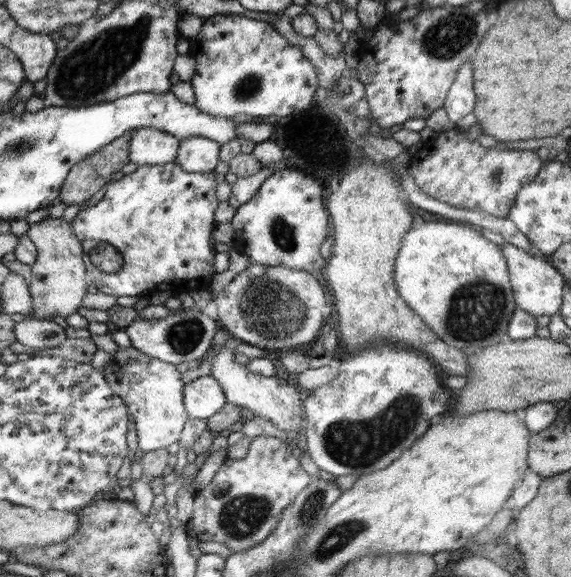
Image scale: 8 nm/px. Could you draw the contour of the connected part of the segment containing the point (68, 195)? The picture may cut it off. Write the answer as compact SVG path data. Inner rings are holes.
M122 136L122 140L114 140L110 148L101 151L79 162L65 180L61 189L62 203L80 205L87 202L116 174L129 160L129 143L132 136Z

